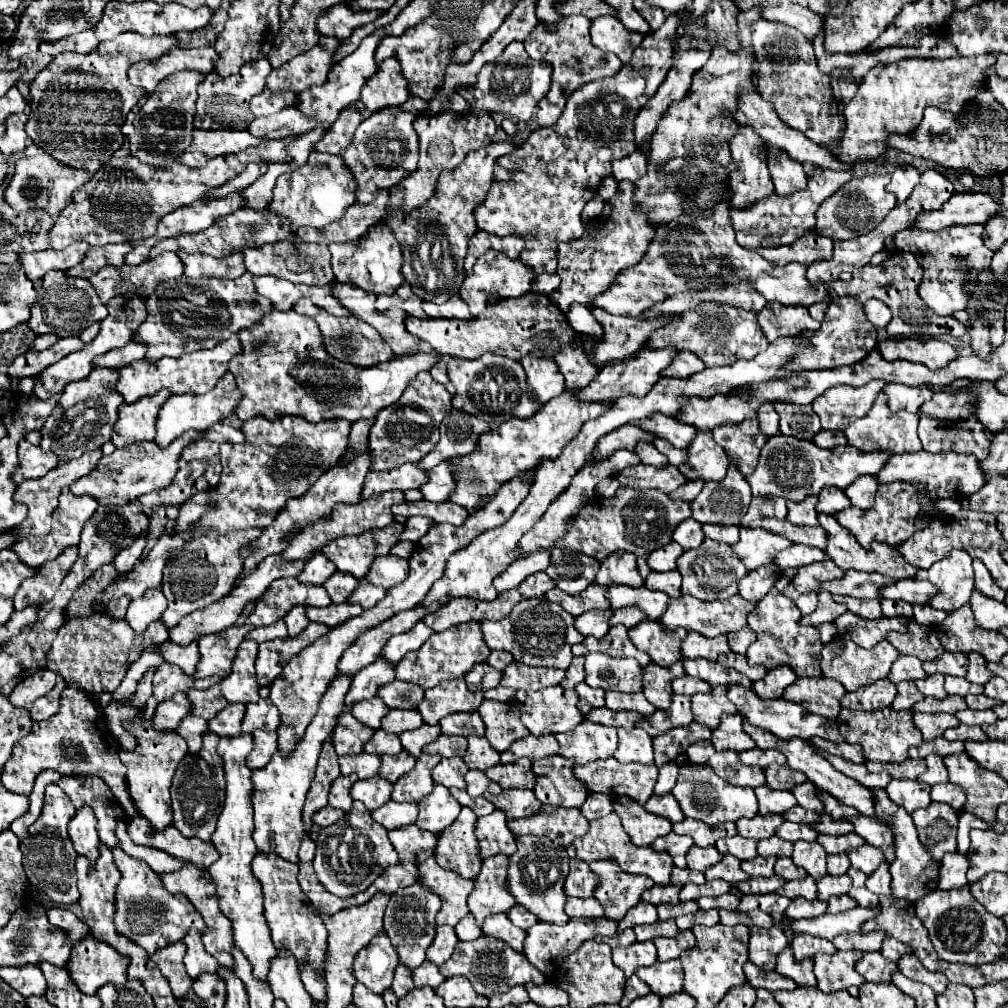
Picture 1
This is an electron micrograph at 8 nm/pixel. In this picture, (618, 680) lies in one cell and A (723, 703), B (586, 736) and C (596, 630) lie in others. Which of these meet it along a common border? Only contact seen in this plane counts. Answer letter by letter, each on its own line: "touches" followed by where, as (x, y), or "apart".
A: apart
B: apart
C: apart

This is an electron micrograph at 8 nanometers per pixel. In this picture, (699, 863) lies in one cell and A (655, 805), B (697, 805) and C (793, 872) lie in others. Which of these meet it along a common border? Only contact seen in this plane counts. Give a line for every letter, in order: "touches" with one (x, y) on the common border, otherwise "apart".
A: apart
B: apart
C: apart

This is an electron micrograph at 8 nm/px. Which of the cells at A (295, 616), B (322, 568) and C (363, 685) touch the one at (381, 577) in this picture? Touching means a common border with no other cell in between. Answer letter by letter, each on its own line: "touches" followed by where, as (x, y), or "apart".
A: apart
B: apart
C: apart

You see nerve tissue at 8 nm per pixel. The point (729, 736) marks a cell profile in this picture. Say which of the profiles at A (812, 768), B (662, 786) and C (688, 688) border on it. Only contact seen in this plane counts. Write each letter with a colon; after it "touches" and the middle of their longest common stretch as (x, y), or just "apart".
A: touches (747, 733)
B: apart
C: apart

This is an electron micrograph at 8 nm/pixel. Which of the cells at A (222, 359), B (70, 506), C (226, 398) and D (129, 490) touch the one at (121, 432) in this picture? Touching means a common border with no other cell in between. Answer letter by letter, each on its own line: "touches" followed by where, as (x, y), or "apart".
A: touches (149, 395)
B: apart
C: touches (158, 416)
D: touches (133, 442)

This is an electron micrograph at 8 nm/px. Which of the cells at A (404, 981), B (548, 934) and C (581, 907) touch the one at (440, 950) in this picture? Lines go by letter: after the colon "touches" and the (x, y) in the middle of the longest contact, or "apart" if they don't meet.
A: apart
B: apart
C: apart

